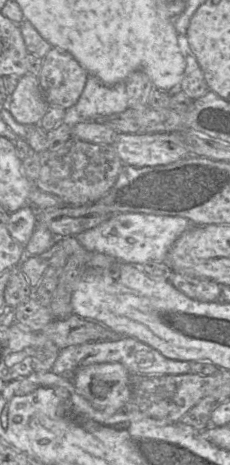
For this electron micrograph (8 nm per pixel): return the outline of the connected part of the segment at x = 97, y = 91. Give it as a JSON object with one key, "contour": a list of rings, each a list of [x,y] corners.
{"contour":[[[89,75],[77,103],[68,110],[63,122],[96,121],[105,116],[124,112],[128,108],[125,83],[104,84]]]}

